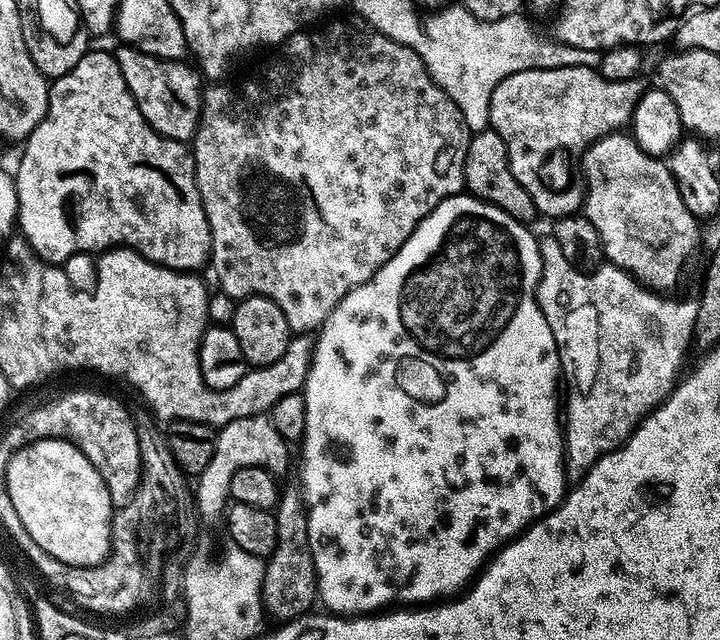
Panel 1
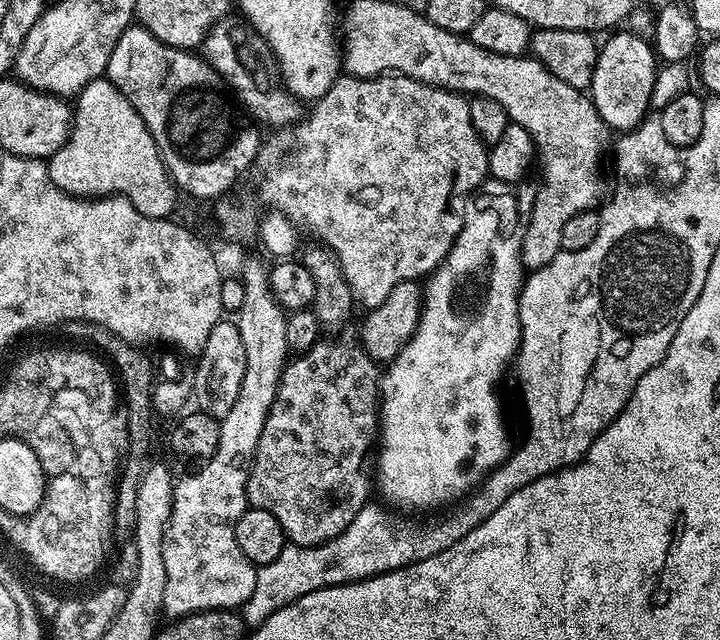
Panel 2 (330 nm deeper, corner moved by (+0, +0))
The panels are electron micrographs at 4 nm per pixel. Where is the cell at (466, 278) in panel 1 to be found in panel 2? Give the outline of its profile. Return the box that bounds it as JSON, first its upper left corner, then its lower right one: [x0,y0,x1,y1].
[374,190,526,512]

